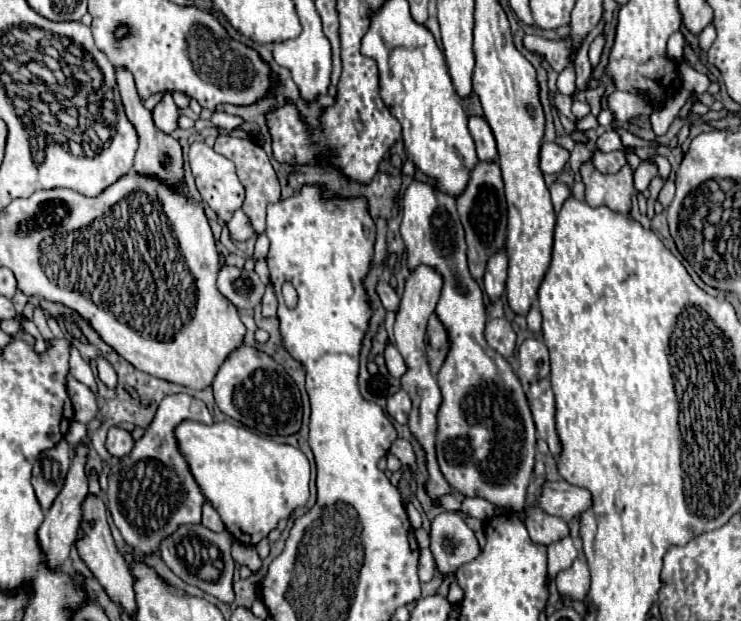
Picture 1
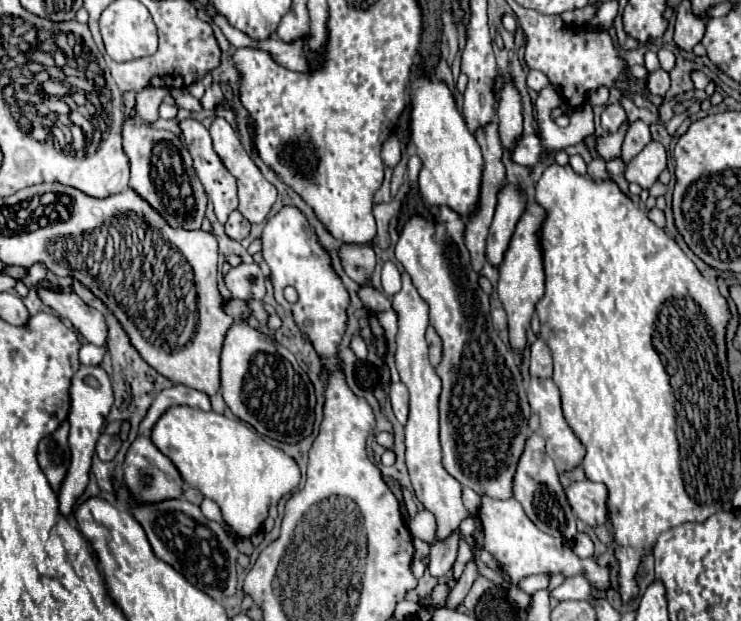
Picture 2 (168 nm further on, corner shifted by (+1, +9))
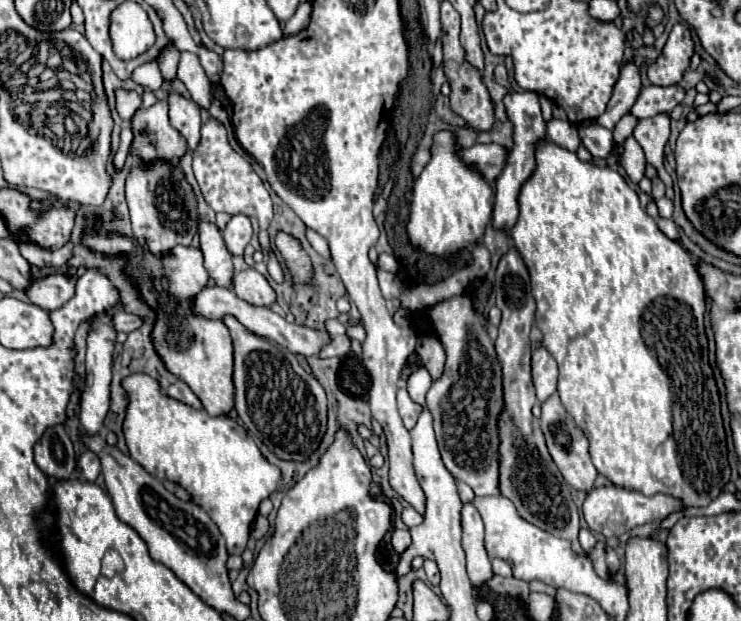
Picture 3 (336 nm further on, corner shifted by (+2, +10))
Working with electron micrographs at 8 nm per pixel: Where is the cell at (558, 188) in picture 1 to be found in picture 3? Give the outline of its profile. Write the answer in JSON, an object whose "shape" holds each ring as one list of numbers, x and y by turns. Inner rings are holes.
{"shape":[[547,120,547,138,551,138,555,144,575,152,579,146,579,134,577,128,571,122,563,120]]}

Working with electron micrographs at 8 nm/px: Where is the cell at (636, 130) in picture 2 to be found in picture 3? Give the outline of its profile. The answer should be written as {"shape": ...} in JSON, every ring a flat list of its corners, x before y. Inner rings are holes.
{"shape":[[657,114,653,118,639,120,639,124,633,132,635,140,641,144,645,156,651,160,651,166,657,168,657,174,665,182,665,186,673,186,671,176,663,168,663,148,669,140,669,134,671,134,669,122,671,122,669,114]]}

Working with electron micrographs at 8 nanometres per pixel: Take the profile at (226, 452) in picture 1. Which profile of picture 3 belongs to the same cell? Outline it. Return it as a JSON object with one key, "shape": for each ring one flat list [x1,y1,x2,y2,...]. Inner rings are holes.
{"shape":[[131,374,125,378,125,382,121,382,121,386,129,398,127,414,123,420,123,436,129,448,129,456,137,460,145,470,149,470,149,474,181,484,189,492,191,502,201,506,217,524,227,542,227,552,243,554,259,502,269,498,281,480,279,468,261,456,253,438,235,420,227,416,209,416,205,410,195,410,175,398,169,398,161,392,159,382,149,378,149,374]]}

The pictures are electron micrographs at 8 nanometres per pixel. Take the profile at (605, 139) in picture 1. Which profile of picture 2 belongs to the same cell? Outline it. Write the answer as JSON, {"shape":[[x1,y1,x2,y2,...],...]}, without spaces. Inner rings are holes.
{"shape":[[612,103,612,105,606,107,604,113,602,113,602,129,604,129,606,133,618,131,618,127,620,127,624,121,626,121,626,113,624,113,624,109,620,107,620,103]]}

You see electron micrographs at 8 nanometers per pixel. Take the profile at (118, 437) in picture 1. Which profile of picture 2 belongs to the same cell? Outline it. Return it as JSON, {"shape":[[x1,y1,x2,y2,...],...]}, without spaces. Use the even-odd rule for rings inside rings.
{"shape":[[104,433,104,435,100,435,100,439,98,439,98,443,96,443,96,453,98,453,98,457,100,457,102,461,112,461,114,455,118,453,120,445,122,445,122,441,120,441,118,435,108,435,108,433]]}

